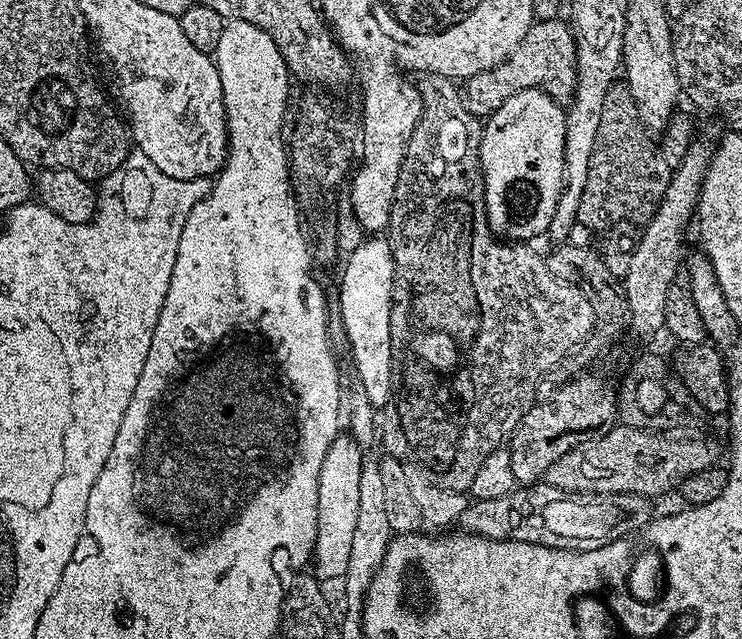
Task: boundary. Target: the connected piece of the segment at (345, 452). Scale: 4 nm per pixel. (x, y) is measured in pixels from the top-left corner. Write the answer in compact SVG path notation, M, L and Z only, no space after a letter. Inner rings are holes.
M340 434L328 447L323 459L318 484L318 534L312 564L315 577L322 582L341 579L349 566L351 543L358 520L358 480L364 461L362 452L363 447L351 435Z

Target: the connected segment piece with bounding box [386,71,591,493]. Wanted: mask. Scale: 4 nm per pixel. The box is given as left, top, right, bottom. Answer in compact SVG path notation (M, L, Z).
M421 71L415 77L414 83L420 92L420 101L424 103L424 109L420 115L418 126L414 126L414 134L410 134L410 142L406 146L406 154L402 162L402 170L396 172L396 193L392 199L388 210L388 227L386 229L386 239L388 245L392 248L392 257L394 258L394 278L392 279L392 309L390 310L390 342L392 343L392 354L395 363L398 365L398 384L404 387L404 393L400 396L400 428L404 431L404 440L412 447L412 452L425 464L427 471L444 488L449 488L455 492L467 493L471 489L474 482L474 474L478 474L478 466L482 466L482 462L486 458L486 454L490 454L494 449L501 447L515 432L520 420L532 409L533 404L537 403L536 388L539 386L540 380L543 380L548 371L555 368L556 364L562 362L567 355L575 353L581 347L583 339L586 337L585 332L588 330L588 325L591 324L591 308L580 293L573 291L571 288L566 288L561 284L557 284L557 279L554 274L550 274L548 265L543 255L538 253L524 242L505 242L503 239L497 238L492 233L492 227L488 225L488 215L486 214L486 206L484 205L484 175L480 169L480 143L482 142L482 134L484 133L484 124L481 117L475 116L470 109L464 107L464 98L461 89L458 87L457 81L451 76L445 76L443 72L425 72Z

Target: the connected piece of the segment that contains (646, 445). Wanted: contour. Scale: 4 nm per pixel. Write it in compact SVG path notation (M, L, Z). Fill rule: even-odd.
M613 426L603 434L589 439L576 448L570 449L562 458L550 466L543 476L543 483L563 492L597 492L609 496L612 492L627 496L646 496L655 498L663 492L679 489L682 481L707 468L717 467L720 448L712 440L699 440L696 434L661 434L642 428Z

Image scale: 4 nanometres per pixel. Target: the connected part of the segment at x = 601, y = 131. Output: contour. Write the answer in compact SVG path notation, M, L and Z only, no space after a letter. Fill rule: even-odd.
M613 85L602 106L593 153L590 154L590 160L596 160L596 164L589 161L586 185L578 204L577 225L581 229L604 232L616 224L647 224L657 212L666 186L693 138L691 124L678 118L664 130L662 142L656 144L640 123L636 103L628 88ZM592 168L596 168L596 176L592 176Z

